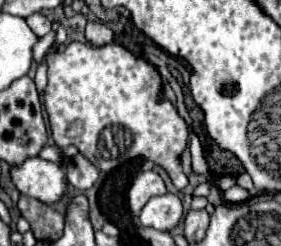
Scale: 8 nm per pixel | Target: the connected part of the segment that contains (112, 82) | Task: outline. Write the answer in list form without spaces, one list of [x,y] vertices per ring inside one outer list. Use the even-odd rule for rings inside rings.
[[[71,42],[65,48],[51,54],[47,58],[47,64],[49,64],[49,82],[45,88],[45,108],[49,114],[49,124],[57,146],[67,148],[69,144],[75,144],[91,164],[95,164],[103,172],[111,172],[127,158],[137,156],[137,140],[139,140],[139,156],[145,154],[145,158],[163,166],[169,172],[177,190],[183,190],[189,184],[179,160],[187,146],[187,126],[185,120],[177,114],[177,110],[167,100],[161,98],[163,94],[161,76],[153,64],[133,56],[129,50],[125,50],[115,42],[105,46]]]

